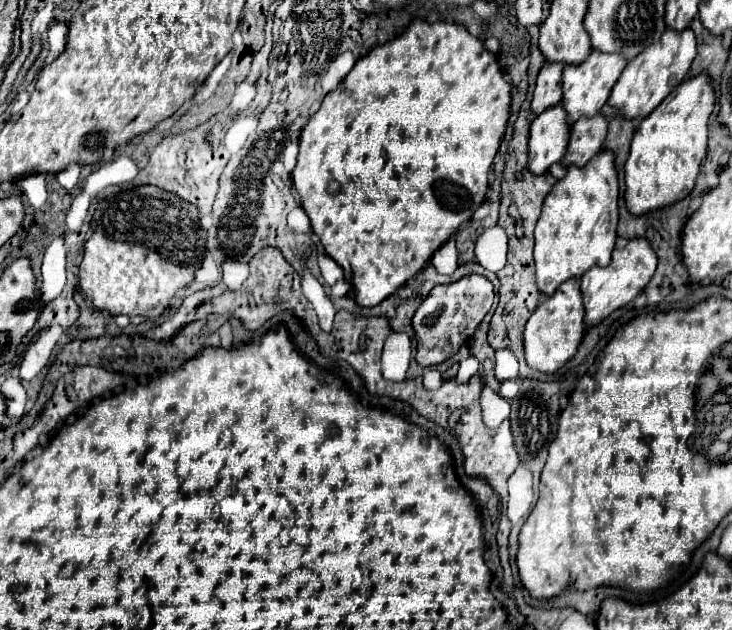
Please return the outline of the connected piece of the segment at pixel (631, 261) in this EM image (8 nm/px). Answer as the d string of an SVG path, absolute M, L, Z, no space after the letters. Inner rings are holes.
M634 237L626 243L624 249L614 249L612 261L606 267L590 267L580 277L582 295L584 295L584 309L586 309L586 323L596 325L606 319L614 309L630 303L652 279L656 271L656 253L642 237Z

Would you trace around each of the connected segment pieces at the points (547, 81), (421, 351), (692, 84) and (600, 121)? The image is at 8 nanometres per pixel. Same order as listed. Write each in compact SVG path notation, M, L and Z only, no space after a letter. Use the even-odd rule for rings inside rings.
M546 63L540 69L532 99L532 111L536 115L562 101L562 69L562 63Z
M466 275L450 285L436 285L414 313L412 325L418 337L416 361L422 367L438 365L452 357L462 345L470 341L476 327L490 311L494 301L492 283L484 275Z
M700 73L674 87L674 91L658 105L658 111L640 121L626 161L626 205L630 213L648 213L684 199L692 191L702 157L708 149L708 119L714 105L716 91L710 75Z
M602 113L586 119L578 119L578 123L574 123L570 133L568 153L560 163L564 167L566 165L584 167L602 149L606 131L608 131L608 119Z

